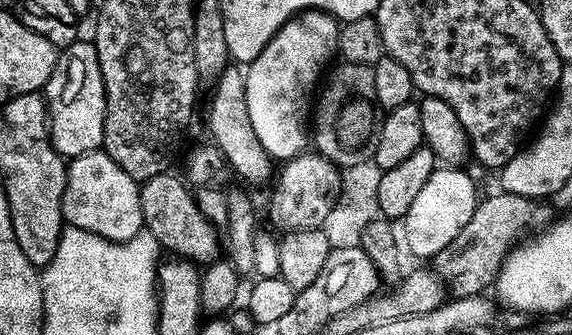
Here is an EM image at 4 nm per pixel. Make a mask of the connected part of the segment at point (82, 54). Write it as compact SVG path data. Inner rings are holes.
M77 41L63 48L42 94L48 104L48 129L52 132L52 144L65 160L71 161L82 153L103 148L106 97L95 42Z

